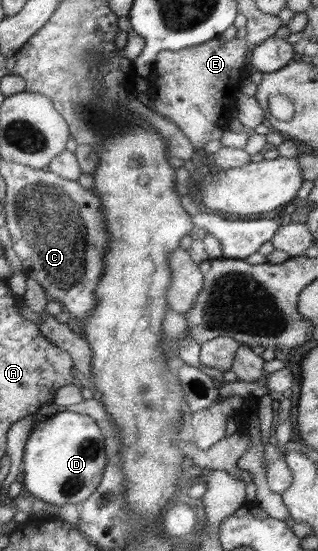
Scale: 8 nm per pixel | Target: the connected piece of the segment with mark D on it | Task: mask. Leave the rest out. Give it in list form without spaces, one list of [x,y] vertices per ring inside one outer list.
[[[60,411],[47,416],[30,432],[22,456],[23,480],[21,484],[31,497],[53,504],[56,508],[65,504],[77,505],[96,490],[105,468],[106,454],[103,437],[92,418],[84,413]]]

